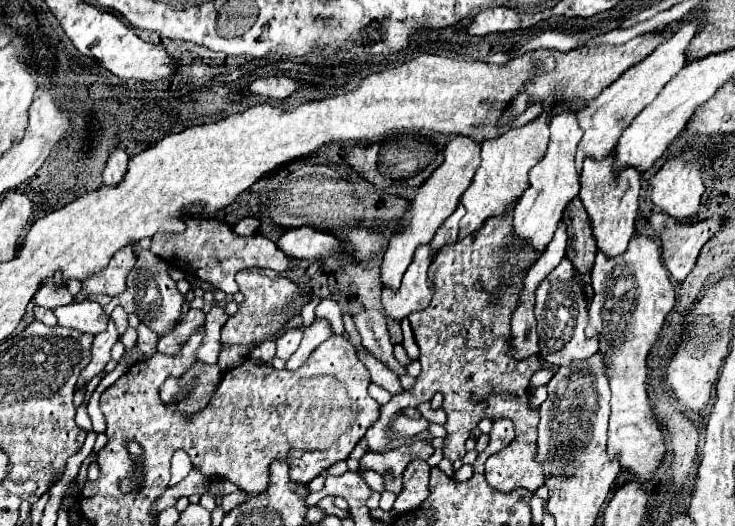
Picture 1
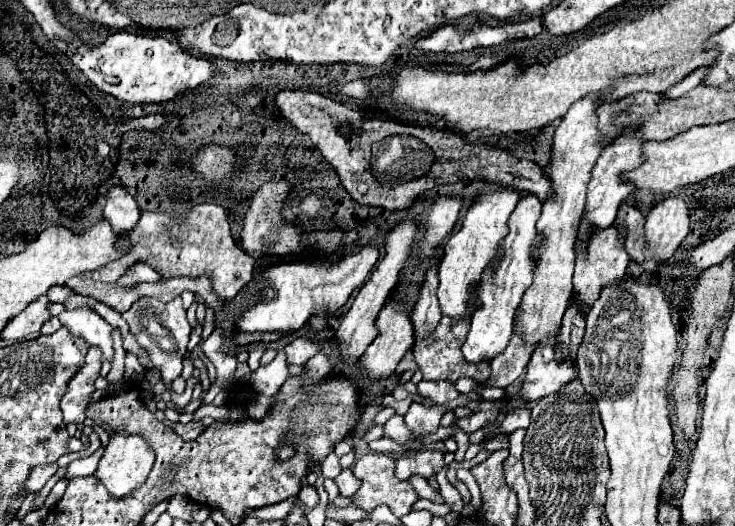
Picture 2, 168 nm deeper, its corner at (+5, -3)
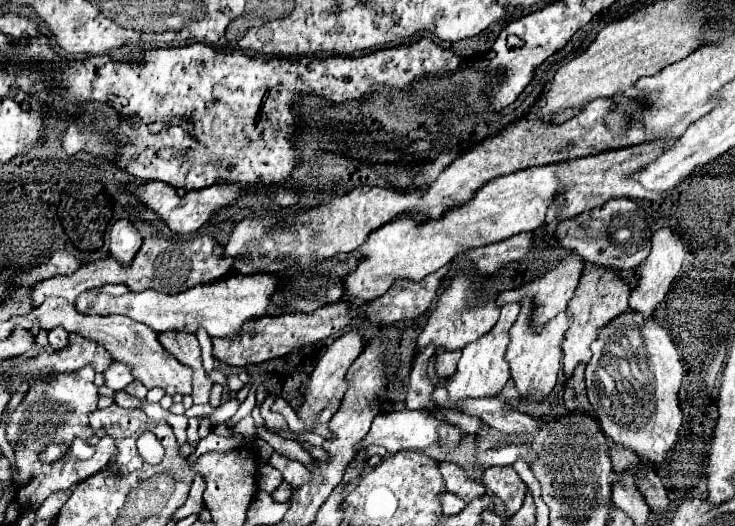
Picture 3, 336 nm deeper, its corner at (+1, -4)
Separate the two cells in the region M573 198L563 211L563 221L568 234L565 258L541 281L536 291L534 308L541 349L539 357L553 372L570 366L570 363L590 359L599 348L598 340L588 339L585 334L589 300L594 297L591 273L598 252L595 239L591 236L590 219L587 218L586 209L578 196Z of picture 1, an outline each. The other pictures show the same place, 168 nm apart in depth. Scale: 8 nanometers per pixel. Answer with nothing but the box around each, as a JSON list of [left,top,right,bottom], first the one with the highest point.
[[563,196,597,300],[535,258,597,372]]

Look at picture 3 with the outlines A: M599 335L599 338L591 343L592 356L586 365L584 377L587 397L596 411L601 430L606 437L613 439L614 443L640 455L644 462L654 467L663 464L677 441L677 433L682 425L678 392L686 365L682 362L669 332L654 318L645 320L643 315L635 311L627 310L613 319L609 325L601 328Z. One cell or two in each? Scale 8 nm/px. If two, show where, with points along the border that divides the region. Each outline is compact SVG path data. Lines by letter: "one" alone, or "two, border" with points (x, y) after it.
A: one

